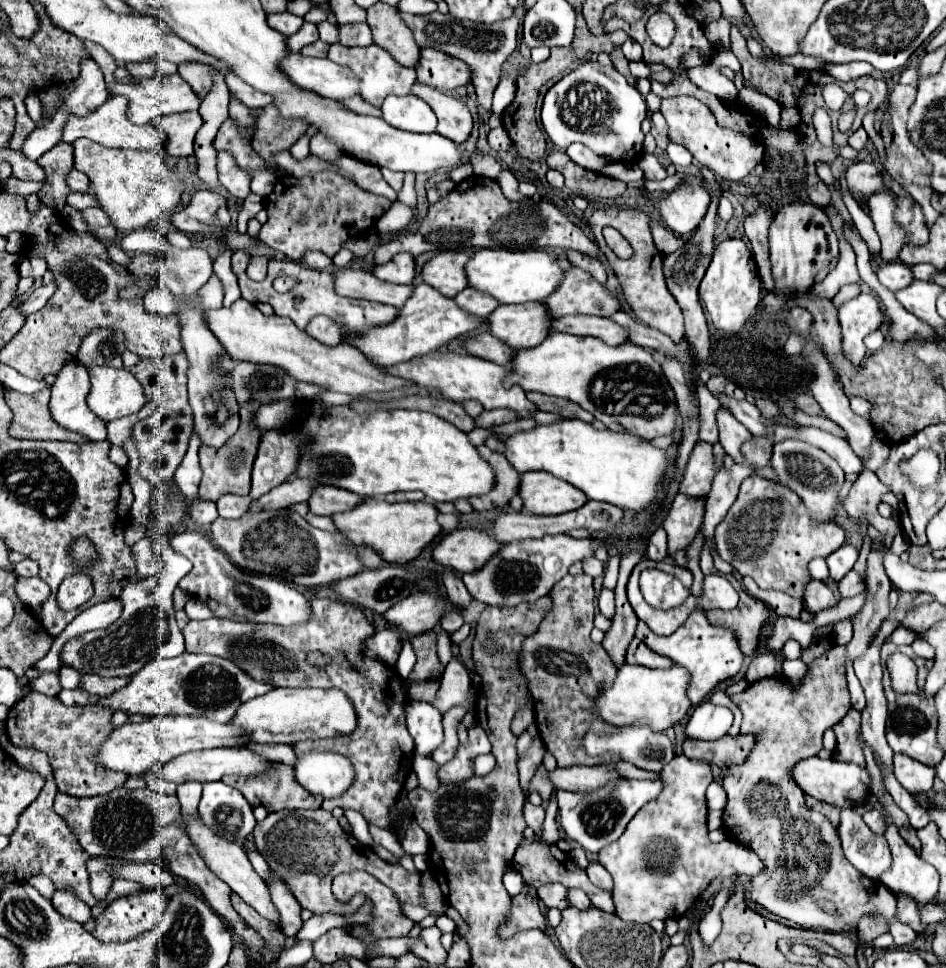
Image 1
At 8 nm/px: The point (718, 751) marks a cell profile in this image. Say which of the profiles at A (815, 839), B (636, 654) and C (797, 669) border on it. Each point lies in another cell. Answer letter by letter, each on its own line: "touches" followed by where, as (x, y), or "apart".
A: touches (749, 752)
B: apart
C: apart

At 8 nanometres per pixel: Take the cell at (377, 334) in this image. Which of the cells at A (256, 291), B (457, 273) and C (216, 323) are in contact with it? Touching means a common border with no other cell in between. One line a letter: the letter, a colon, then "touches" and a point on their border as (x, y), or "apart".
A: touches (377, 325)
B: touches (436, 289)
C: touches (362, 353)

